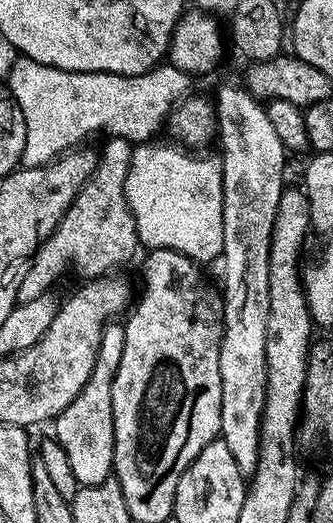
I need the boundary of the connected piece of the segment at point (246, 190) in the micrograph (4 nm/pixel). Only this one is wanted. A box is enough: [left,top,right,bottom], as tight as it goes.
[215,85,287,476]

